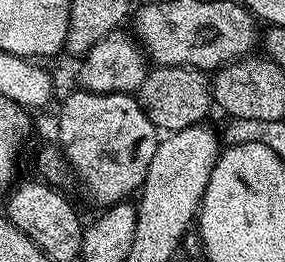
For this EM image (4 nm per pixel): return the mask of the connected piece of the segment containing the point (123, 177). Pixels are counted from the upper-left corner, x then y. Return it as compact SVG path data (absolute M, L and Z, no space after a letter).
M81 88L66 98L62 111L58 114L58 139L60 147L71 171L78 173L86 190L99 202L99 207L114 206L118 202L127 201L130 193L141 191L142 181L148 176L148 164L152 164L152 156L156 156L156 148L160 141L160 131L148 120L142 105L134 94L93 94Z

